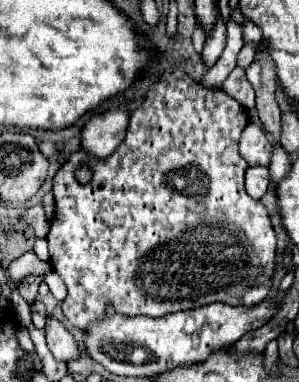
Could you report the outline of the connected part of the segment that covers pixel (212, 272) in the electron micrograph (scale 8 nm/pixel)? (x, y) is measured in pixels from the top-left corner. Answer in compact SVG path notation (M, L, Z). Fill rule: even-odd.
M175 69L175 71L165 71L163 79L155 87L149 89L143 105L133 111L133 115L129 119L127 135L121 141L121 145L115 149L113 155L109 155L105 159L95 159L81 149L71 155L71 159L53 177L53 195L57 201L57 211L55 211L55 219L53 219L49 235L47 235L51 267L55 273L59 273L59 277L63 279L63 283L67 285L67 291L69 291L67 299L63 301L63 313L69 323L73 323L75 327L85 331L87 327L91 327L93 321L101 321L105 317L105 307L109 301L115 307L115 311L125 317L135 317L135 315L163 317L167 313L193 309L193 307L201 307L201 305L209 305L209 303L217 303L217 301L235 305L233 297L239 297L247 287L269 287L269 279L275 269L277 237L275 237L273 223L271 223L267 209L259 201L253 201L245 193L245 187L243 187L247 163L239 157L237 143L247 125L249 125L249 113L239 101L229 97L223 89L205 87L205 85L193 81L181 69ZM83 165L93 171L91 181L85 185L79 183L75 177L77 169Z

